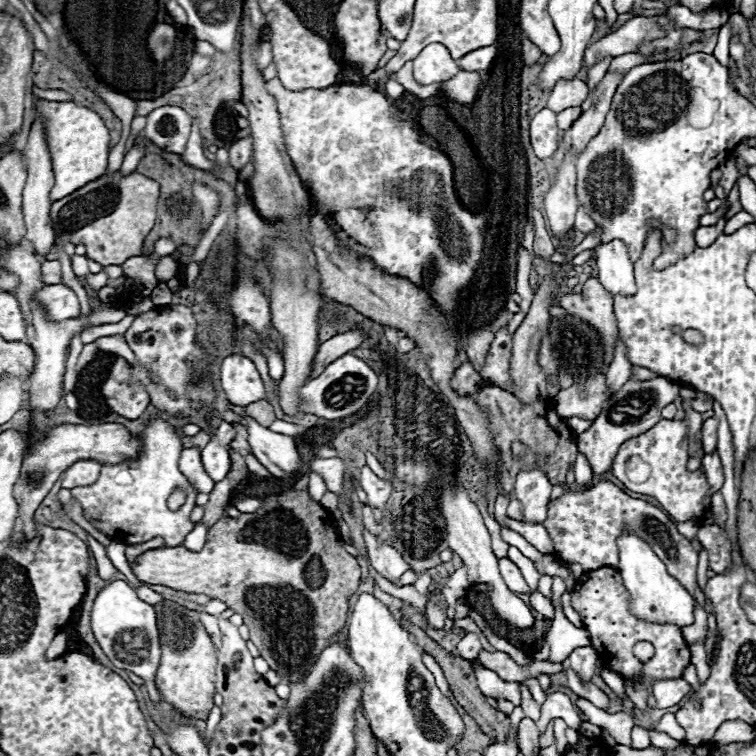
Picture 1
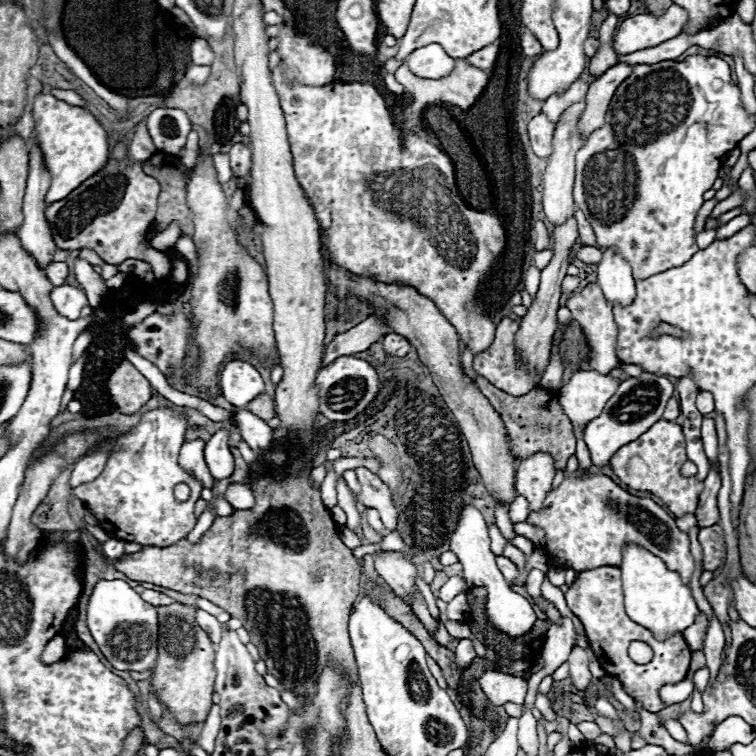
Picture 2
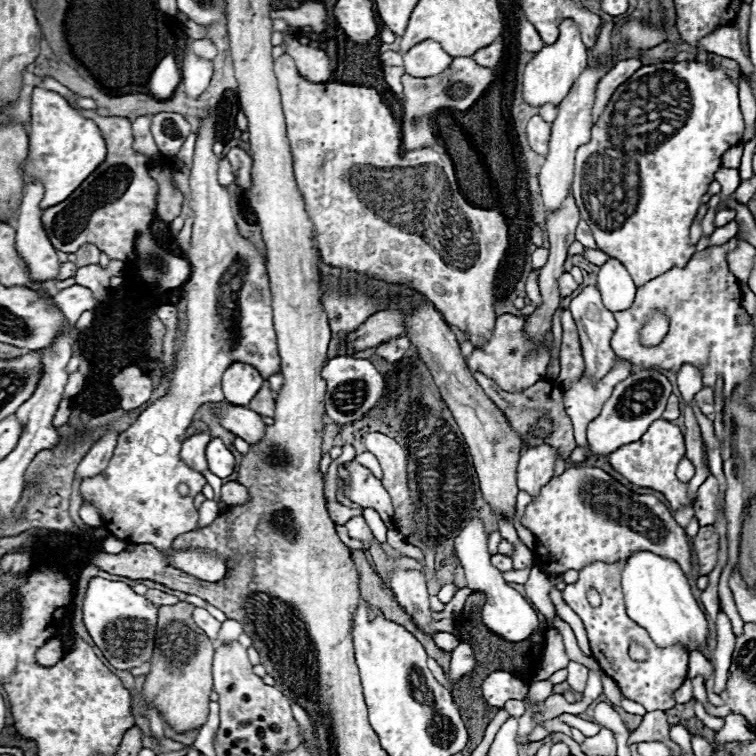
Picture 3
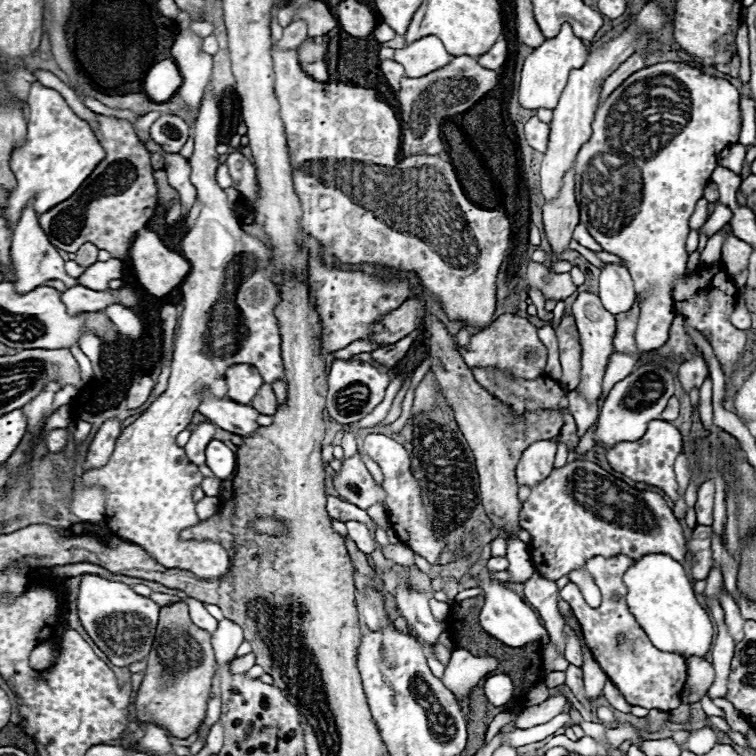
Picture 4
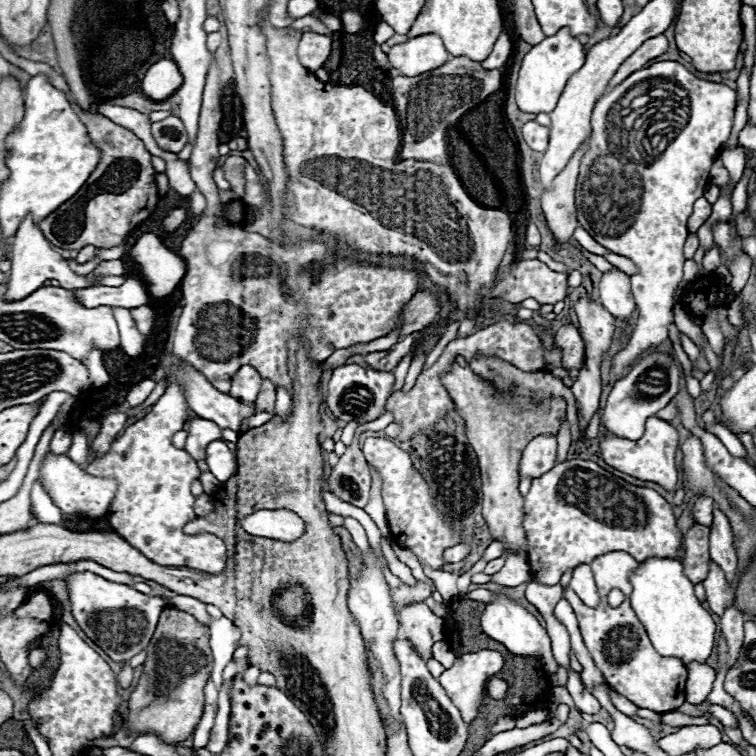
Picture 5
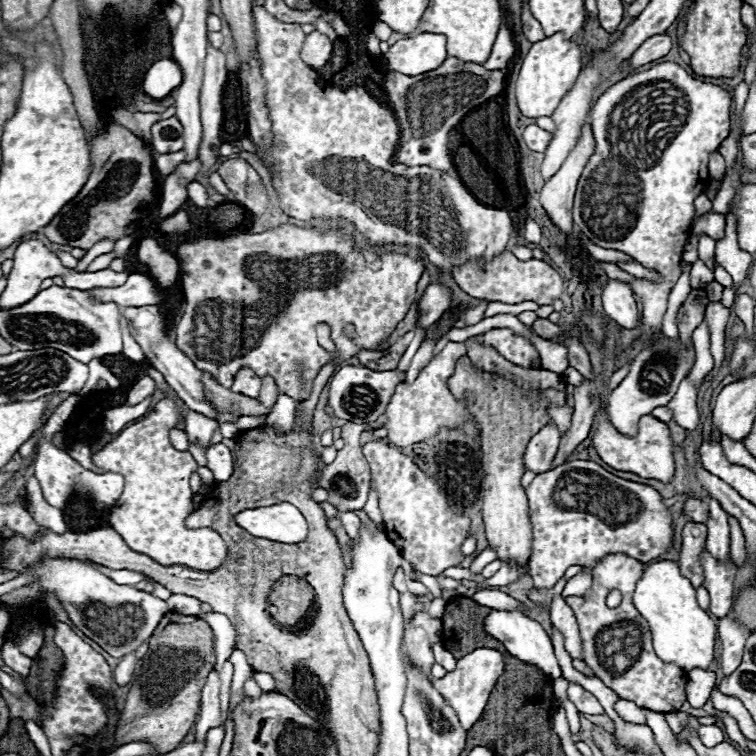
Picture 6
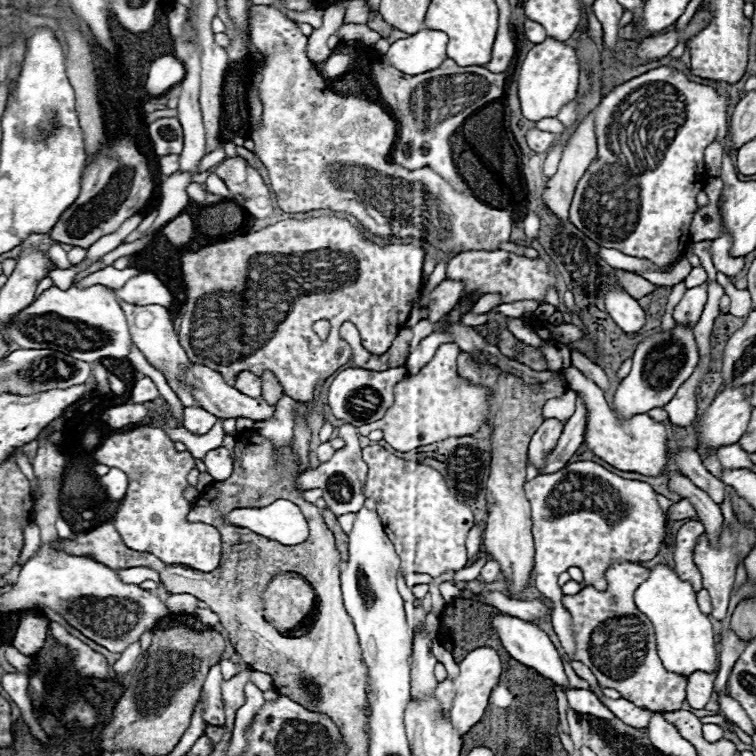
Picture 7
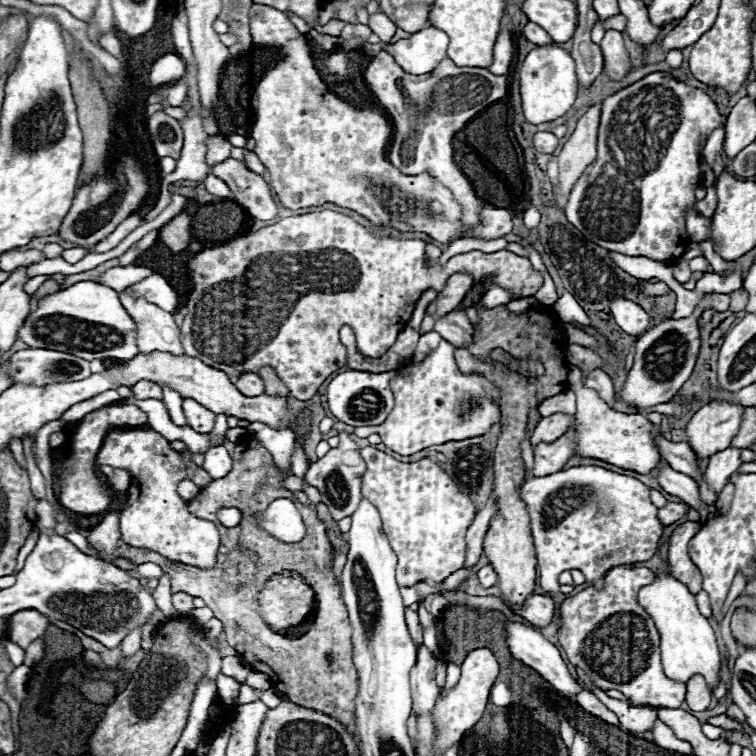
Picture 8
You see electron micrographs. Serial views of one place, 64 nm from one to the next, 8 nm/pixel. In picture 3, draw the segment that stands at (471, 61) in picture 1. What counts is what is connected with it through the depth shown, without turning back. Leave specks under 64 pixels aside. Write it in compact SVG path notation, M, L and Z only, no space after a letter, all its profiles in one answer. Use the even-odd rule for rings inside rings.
M498 38L490 46L478 50L472 58L476 64L480 64L484 68L496 68L500 62L500 56L502 56L502 38Z

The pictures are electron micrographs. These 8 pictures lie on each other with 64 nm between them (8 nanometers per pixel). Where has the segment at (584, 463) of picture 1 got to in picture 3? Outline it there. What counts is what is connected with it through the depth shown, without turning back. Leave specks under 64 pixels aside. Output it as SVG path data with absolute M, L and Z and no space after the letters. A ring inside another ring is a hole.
M616 360L612 372L608 372L598 382L592 382L586 374L582 374L568 390L564 390L564 406L574 424L574 436L578 446L586 446L586 426L600 416L604 402L612 396L614 386L630 376L632 364L626 360Z

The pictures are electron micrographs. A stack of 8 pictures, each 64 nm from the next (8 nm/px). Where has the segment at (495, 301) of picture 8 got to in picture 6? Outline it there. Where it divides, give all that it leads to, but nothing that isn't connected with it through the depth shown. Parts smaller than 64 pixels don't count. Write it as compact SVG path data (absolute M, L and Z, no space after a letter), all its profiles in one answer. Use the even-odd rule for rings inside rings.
M482 300L476 308L468 310L468 312L464 314L464 322L466 322L466 326L474 326L474 324L478 324L478 322L482 320L482 314L484 314L486 306L488 306L488 300Z

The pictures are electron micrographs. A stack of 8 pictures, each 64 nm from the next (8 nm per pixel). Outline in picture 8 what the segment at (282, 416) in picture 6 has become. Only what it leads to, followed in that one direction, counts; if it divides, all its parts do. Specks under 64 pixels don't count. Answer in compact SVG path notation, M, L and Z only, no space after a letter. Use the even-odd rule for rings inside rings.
M252 422L248 426L248 432L252 436L256 436L268 448L268 452L272 452L274 464L278 468L284 468L284 470L290 468L290 456L292 456L292 448L294 448L294 442L296 442L292 426L288 426L288 428L272 428L268 424Z

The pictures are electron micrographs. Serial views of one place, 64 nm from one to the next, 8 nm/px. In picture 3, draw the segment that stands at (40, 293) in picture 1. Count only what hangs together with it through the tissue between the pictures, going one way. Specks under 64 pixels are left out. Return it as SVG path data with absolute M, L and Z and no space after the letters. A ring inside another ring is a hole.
M78 284L68 286L64 290L58 290L52 298L70 324L76 324L76 320L80 318L80 314L84 310L96 310L100 306L100 302L96 302L92 298L92 292L88 288L78 286Z

